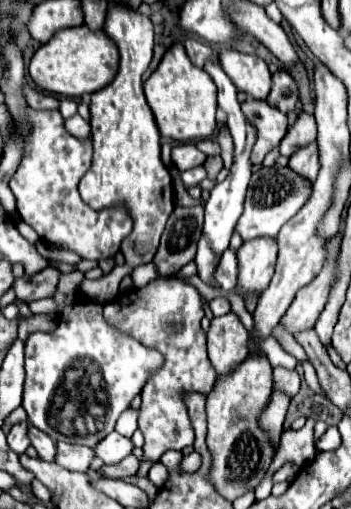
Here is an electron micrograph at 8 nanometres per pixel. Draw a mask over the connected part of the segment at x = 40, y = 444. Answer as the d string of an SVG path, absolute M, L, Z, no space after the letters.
M29 427L29 439L31 439L31 445L37 449L37 453L43 461L49 461L49 463L55 461L57 445L53 443L53 439L49 435L45 435L43 431L37 431L37 427L35 429Z

